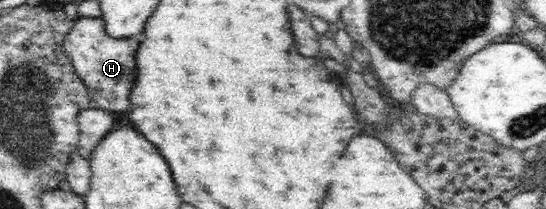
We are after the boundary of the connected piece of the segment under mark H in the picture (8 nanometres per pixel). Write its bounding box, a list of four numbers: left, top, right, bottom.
[63,17,140,111]

